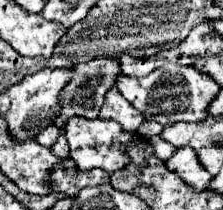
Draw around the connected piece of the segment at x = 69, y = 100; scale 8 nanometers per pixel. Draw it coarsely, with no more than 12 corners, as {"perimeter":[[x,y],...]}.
{"perimeter":[[110,58],[76,64],[54,122],[96,118],[120,76]]}

